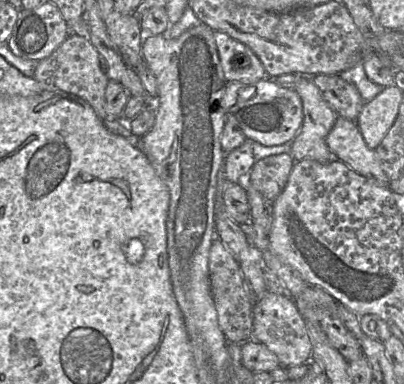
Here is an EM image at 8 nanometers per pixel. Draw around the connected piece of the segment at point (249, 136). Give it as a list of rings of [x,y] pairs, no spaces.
[[[267,76],[253,83],[228,82],[221,101],[226,120],[234,118],[247,140],[263,146],[291,143],[303,122],[303,106],[294,89],[283,88]]]

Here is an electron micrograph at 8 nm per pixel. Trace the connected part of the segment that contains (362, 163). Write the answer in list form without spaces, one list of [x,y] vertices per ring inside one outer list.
[[[338,117],[326,137],[334,157],[362,176],[388,187],[388,177],[375,152],[365,143],[355,121]]]

